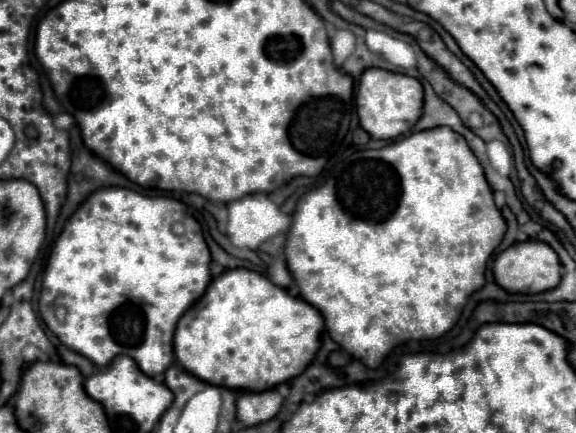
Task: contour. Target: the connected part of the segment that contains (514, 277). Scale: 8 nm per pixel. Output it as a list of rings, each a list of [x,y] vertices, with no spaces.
[[[524,241],[514,243],[506,251],[502,251],[494,259],[494,279],[496,283],[506,289],[508,293],[524,293],[524,295],[536,295],[540,291],[550,291],[560,283],[560,261],[558,255],[542,241]]]

